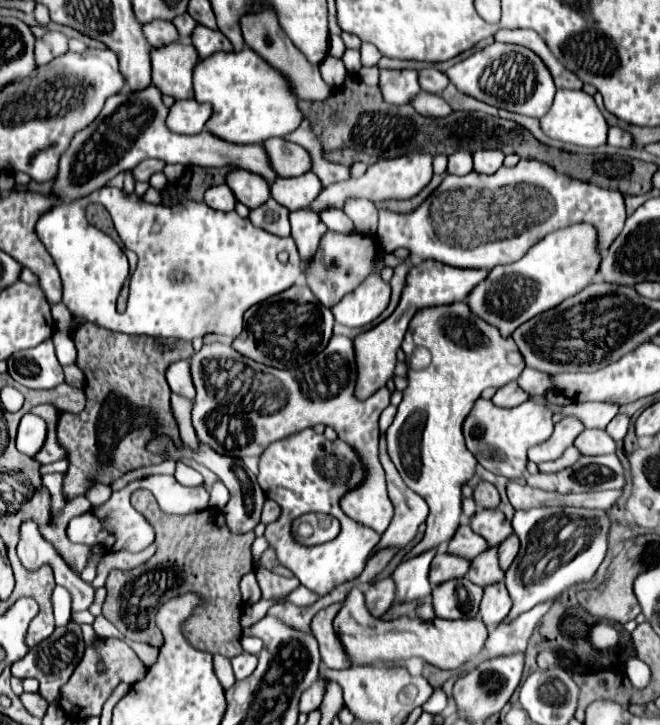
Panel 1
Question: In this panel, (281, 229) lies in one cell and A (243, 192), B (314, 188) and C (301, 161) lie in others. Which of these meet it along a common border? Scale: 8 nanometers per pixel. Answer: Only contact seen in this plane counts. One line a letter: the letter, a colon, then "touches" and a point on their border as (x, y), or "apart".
A: touches (262, 205)
B: touches (280, 203)
C: apart

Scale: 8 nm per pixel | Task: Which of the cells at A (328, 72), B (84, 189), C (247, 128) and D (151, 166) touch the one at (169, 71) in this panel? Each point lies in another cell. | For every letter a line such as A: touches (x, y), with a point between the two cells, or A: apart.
A: apart
B: touches (157, 87)
C: touches (193, 79)
D: apart

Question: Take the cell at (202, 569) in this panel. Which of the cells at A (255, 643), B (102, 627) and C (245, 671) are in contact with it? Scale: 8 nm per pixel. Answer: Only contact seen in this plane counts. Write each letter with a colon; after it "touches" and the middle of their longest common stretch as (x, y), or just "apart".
A: touches (240, 644)
B: touches (112, 623)
C: touches (236, 655)

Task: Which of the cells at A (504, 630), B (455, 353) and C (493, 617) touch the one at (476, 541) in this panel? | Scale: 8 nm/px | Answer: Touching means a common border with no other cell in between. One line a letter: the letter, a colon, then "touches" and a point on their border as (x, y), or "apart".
A: apart
B: touches (454, 533)
C: apart

